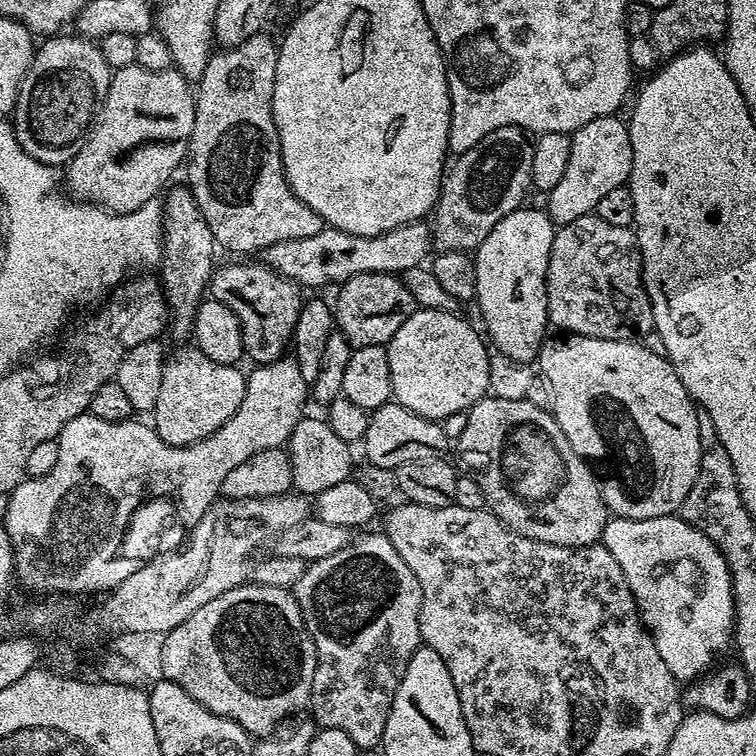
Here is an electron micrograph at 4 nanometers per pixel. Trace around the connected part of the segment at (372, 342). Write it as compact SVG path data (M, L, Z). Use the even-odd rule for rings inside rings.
M391 272L358 274L339 285L337 292L340 293L334 299L334 324L353 348L388 345L394 334L398 334L398 326L418 308L414 294L406 290L399 275Z

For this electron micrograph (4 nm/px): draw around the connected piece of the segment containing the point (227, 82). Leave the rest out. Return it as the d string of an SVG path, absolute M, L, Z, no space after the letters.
M265 34L246 38L233 48L224 48L208 57L206 70L200 75L195 93L196 117L192 139L188 144L186 167L187 187L201 210L206 226L213 232L215 243L232 252L254 252L268 248L274 242L290 238L310 238L325 228L324 219L302 198L294 194L284 173L280 139L274 122L272 99L276 85L277 41Z

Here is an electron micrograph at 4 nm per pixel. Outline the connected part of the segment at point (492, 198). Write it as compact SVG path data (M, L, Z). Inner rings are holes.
M502 126L494 130L485 140L480 140L470 150L459 153L454 163L447 169L446 175L440 186L440 199L434 209L436 221L431 221L432 242L437 253L458 251L471 253L516 208L525 203L524 195L532 188L532 175L530 162L532 161L533 141L529 133L522 128Z

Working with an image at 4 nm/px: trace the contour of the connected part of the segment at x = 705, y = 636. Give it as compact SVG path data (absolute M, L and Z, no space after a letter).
M673 514L645 520L627 520L624 516L609 519L602 543L606 550L610 550L614 562L622 566L622 574L636 599L640 619L652 633L654 646L658 646L658 654L662 654L662 662L666 662L670 674L674 674L677 682L692 682L705 675L717 663L716 655L726 651L728 644L730 648L736 626L730 570L714 542Z

